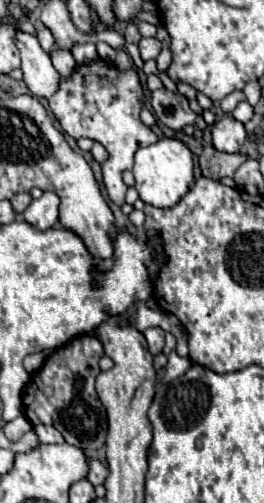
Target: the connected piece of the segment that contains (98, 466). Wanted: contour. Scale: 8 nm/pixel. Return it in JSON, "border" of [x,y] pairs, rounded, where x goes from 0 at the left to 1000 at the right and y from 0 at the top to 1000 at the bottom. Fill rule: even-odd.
{"border":[[[337,911],[337,926],[345,926],[345,934],[337,934],[337,942],[330,942],[330,954],[337,954],[352,966],[390,962],[398,950],[405,950],[405,942],[413,942],[413,934],[405,934],[375,915],[360,915],[360,911]]]}

